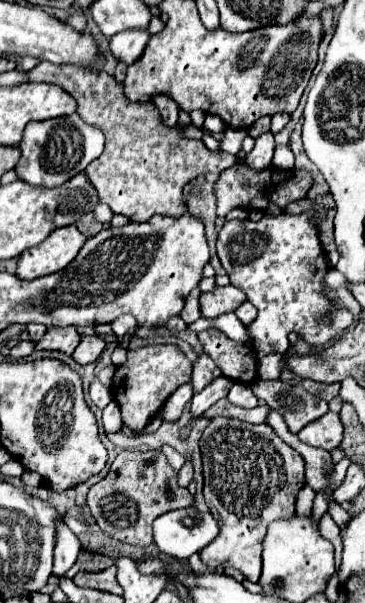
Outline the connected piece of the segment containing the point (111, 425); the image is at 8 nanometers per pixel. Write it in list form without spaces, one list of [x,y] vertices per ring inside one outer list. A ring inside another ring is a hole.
[[[111,401],[107,405],[107,409],[103,409],[103,429],[105,433],[123,433],[123,419],[121,419],[121,413],[115,405],[115,401]]]

